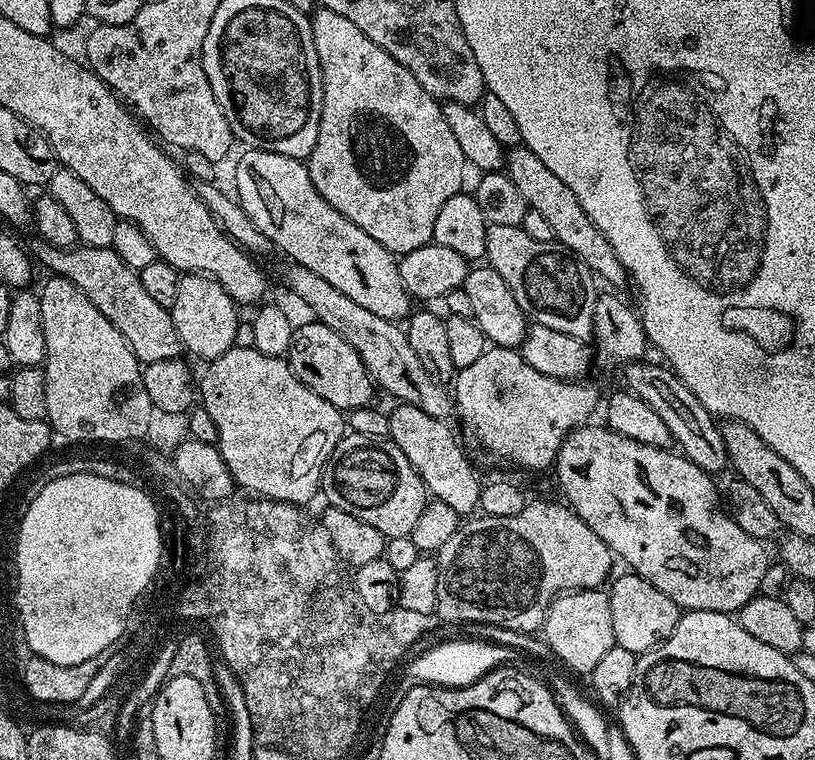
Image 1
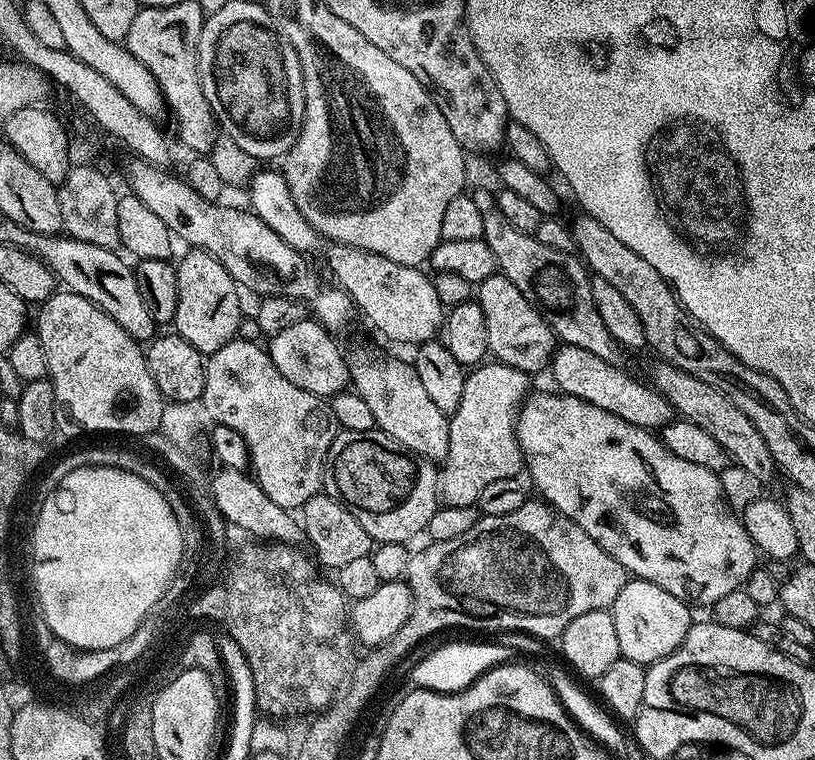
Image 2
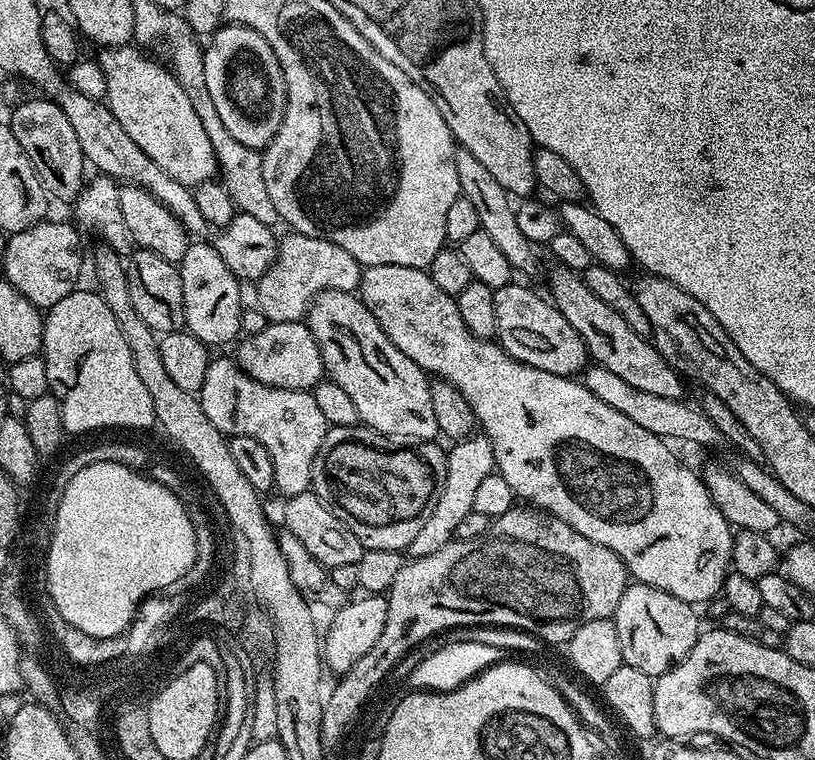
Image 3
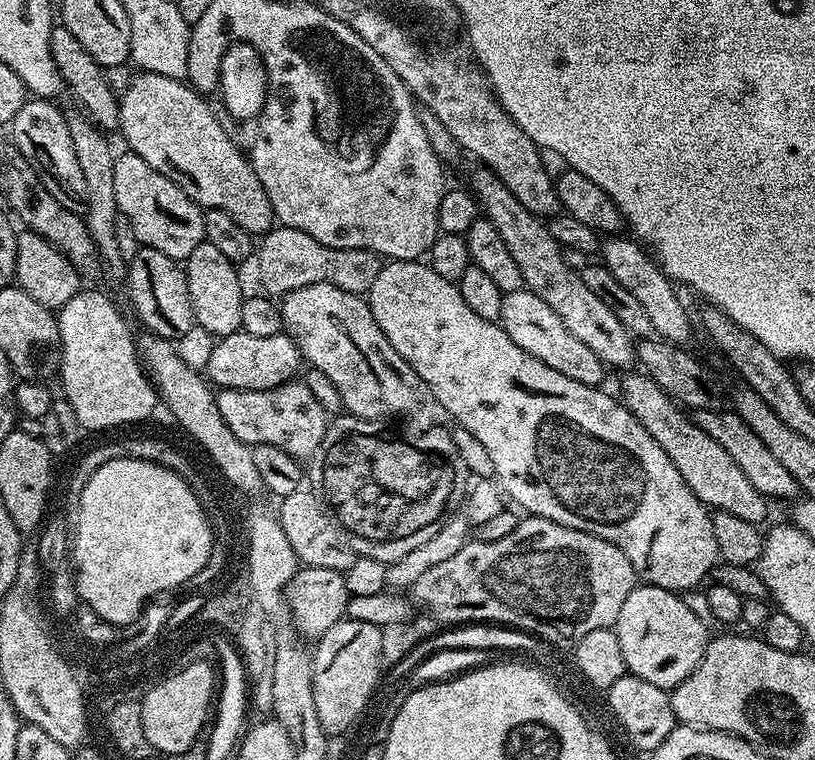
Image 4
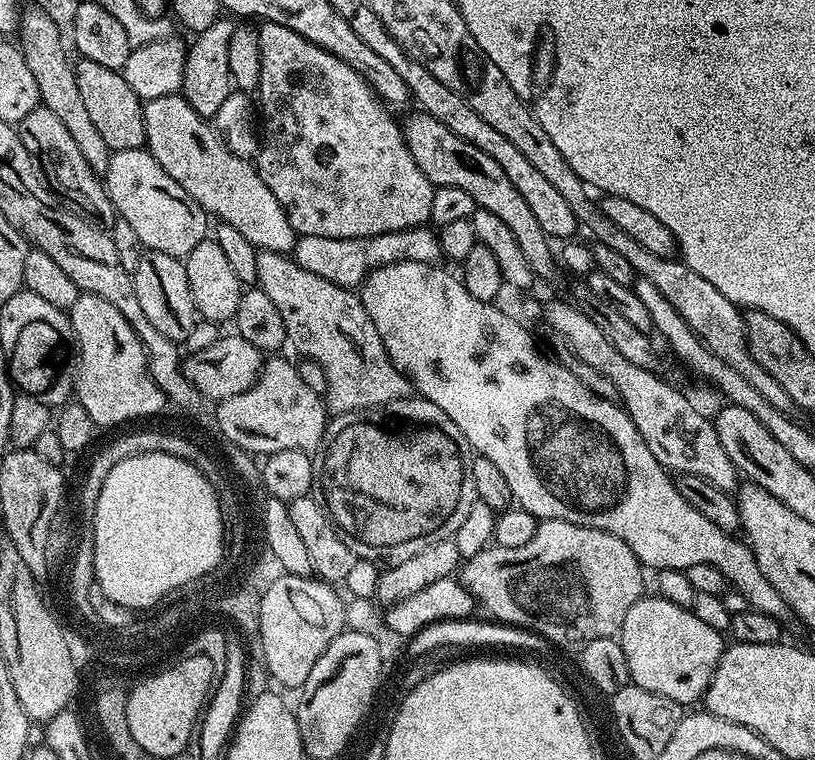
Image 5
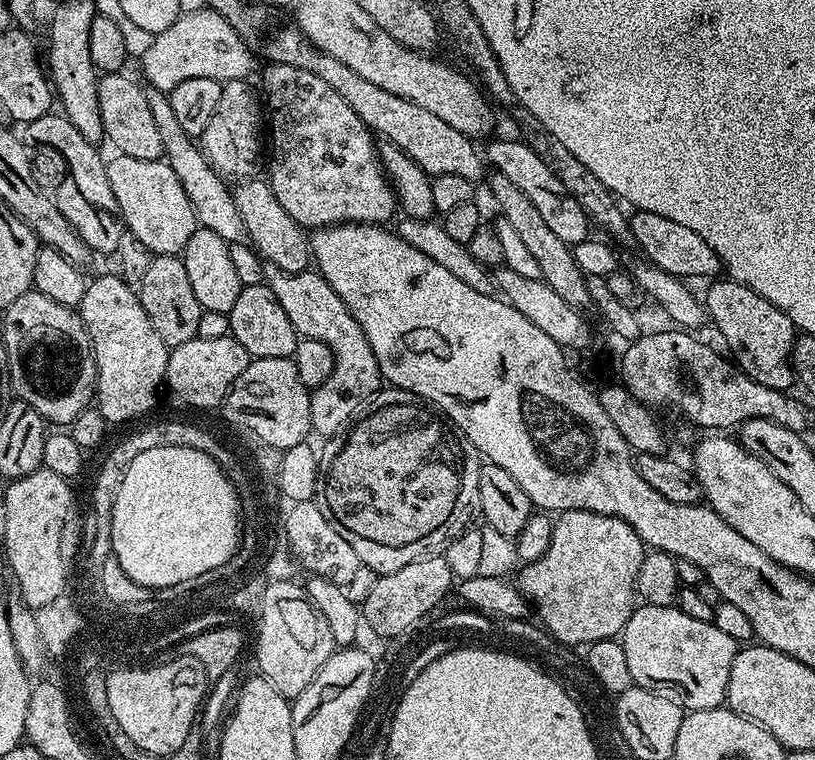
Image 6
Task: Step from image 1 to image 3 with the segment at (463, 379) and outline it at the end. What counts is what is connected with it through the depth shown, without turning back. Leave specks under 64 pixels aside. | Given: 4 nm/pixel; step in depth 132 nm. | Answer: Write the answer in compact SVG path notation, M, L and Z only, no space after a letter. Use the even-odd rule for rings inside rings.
M473 434L457 440L447 449L446 455L446 478L440 485L440 493L436 495L436 503L432 505L430 518L426 518L426 526L418 530L418 535L414 537L414 542L410 542L406 552L409 557L415 558L434 554L434 550L442 550L453 540L458 528L458 522L466 518L466 514L472 511L474 493L478 486L486 479L496 466L494 450L490 446L487 436L483 434Z

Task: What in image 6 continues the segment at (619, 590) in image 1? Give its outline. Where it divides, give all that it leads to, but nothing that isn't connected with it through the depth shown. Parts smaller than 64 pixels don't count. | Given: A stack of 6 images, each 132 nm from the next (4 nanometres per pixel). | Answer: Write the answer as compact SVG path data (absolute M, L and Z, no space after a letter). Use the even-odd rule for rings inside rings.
M641 603L632 609L632 617L626 622L622 633L622 643L635 687L662 694L662 698L678 702L678 706L688 712L719 708L727 701L730 666L734 666L738 641L722 634L716 624L698 622L698 618L690 618L690 614L686 614L678 606L667 608Z

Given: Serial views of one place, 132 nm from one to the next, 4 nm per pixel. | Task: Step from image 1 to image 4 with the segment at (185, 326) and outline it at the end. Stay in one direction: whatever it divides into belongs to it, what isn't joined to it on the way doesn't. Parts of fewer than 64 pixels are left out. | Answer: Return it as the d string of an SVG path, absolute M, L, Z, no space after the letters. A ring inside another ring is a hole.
M205 242L194 246L194 254L188 256L183 270L188 279L193 321L210 330L210 334L217 338L241 331L242 302L245 293L240 292L237 265L230 263L215 246Z

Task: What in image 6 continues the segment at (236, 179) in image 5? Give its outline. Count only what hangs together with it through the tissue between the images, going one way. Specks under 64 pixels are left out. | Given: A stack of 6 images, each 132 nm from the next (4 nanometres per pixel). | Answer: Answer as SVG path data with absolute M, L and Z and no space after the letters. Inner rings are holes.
M259 178L249 179L235 185L234 195L238 214L242 214L242 222L247 239L253 248L260 253L260 259L278 266L284 272L302 272L310 264L310 240L305 229L282 210L282 202L272 193L271 184Z

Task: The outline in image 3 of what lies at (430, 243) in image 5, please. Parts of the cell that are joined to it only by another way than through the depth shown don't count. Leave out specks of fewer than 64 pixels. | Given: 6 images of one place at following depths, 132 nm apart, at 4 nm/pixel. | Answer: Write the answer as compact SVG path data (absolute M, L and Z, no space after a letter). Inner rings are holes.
M289 231L287 235L279 237L276 260L254 284L255 307L262 310L270 324L290 319L288 308L300 312L296 314L307 313L313 298L326 290L356 292L360 286L362 265L356 261L354 254L342 250L342 246L334 246L334 242L326 242L326 238L310 238L294 231Z

